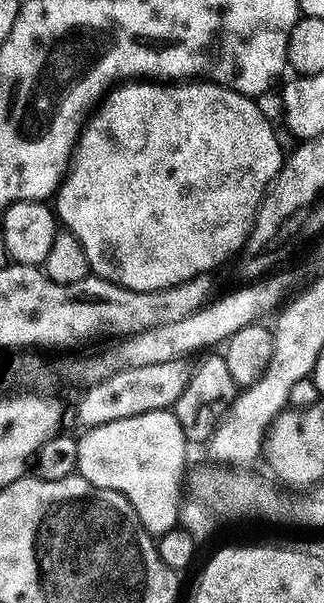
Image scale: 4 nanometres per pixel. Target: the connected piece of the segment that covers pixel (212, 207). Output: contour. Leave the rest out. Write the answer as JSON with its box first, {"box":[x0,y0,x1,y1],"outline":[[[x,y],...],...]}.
{"box":[54,79,286,293],"outline":[[[128,79],[117,84],[95,106],[96,114],[93,117],[91,114],[84,121],[70,158],[70,168],[54,194],[54,212],[59,224],[67,232],[74,234],[78,243],[82,243],[88,268],[95,276],[113,281],[115,285],[127,289],[137,289],[140,293],[165,289],[174,287],[186,279],[194,279],[194,275],[216,271],[223,261],[230,260],[244,244],[249,244],[260,204],[264,202],[268,186],[280,174],[280,166],[284,164],[286,156],[285,150],[280,150],[280,141],[276,138],[267,115],[256,104],[253,98],[207,79],[180,79],[175,83],[161,83],[156,79]]]}

